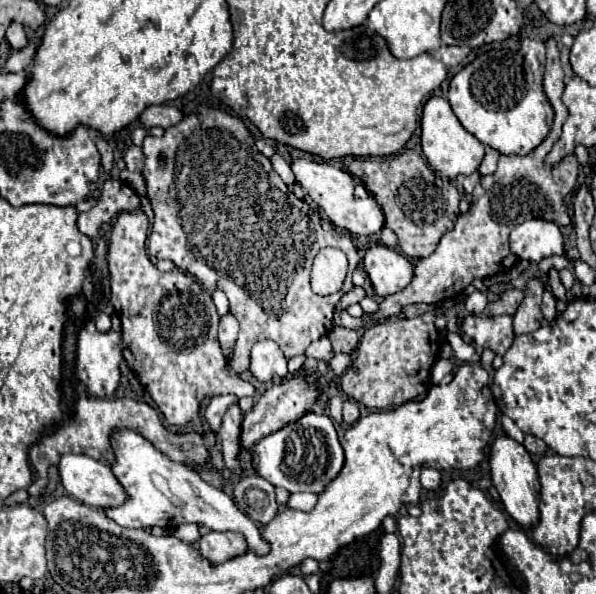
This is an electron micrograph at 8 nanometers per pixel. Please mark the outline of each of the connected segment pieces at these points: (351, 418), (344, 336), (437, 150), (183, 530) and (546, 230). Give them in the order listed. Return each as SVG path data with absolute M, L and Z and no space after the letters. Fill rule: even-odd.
M352 399L344 401L344 411L342 413L344 413L344 423L348 423L348 425L352 425L354 421L358 421L358 417L360 417L358 405Z
M336 327L328 339L332 341L332 349L334 353L354 353L356 345L358 345L358 333L346 327Z
M430 97L422 113L422 153L432 169L440 171L450 179L456 179L458 175L472 175L478 169L484 157L484 145L460 125L446 99Z
M180 525L180 527L176 527L174 535L176 535L180 541L184 541L184 543L194 543L194 541L200 537L198 525Z
M544 219L524 221L510 233L510 251L524 261L542 261L544 257L562 255L564 239L556 223Z

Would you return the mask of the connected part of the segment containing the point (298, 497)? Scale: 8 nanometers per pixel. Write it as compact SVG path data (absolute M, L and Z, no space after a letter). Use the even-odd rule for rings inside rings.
M292 493L288 507L300 509L300 511L312 511L316 505L316 495L314 493Z

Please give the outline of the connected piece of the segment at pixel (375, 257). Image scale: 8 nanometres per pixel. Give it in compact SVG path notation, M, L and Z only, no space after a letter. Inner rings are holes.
M382 243L366 251L364 269L372 281L376 295L380 297L402 291L414 279L414 265L402 253Z

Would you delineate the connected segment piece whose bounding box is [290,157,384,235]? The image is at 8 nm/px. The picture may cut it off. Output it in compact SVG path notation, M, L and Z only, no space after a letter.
M306 157L292 159L290 167L292 167L296 181L306 191L306 195L330 217L330 221L334 225L350 231L352 235L374 235L384 227L384 213L372 197L354 199L354 195L352 195L354 181L352 181L350 173L336 169L334 165L328 165L328 163L316 163L316 161L306 159Z

